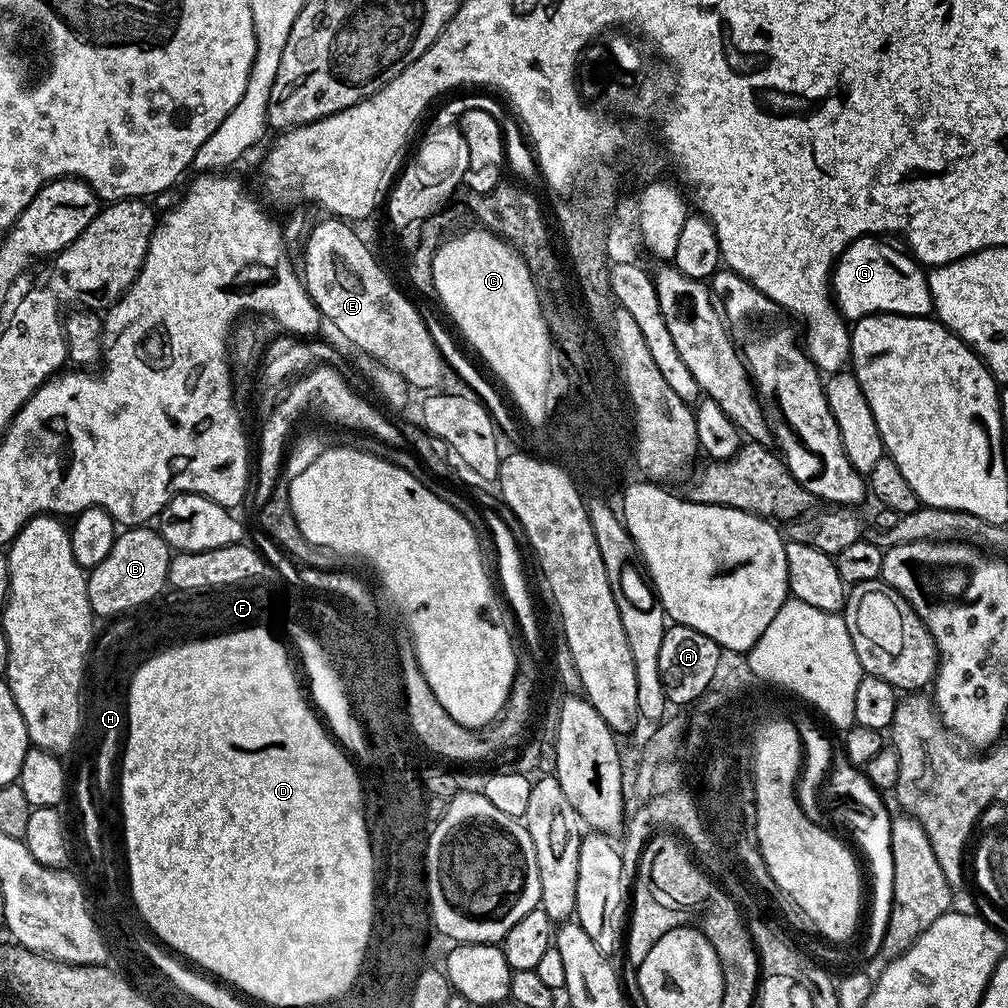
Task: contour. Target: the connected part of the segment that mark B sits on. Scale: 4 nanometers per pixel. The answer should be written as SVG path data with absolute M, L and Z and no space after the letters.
M128 526L117 535L110 554L87 573L88 597L97 617L115 618L131 608L140 608L155 600L165 591L168 582L168 567L173 553L159 531L152 526Z

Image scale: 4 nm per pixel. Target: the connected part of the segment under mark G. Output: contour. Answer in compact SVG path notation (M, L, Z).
M863 236L837 258L830 291L840 315L848 322L877 314L931 317L934 309L928 272L907 251L899 252L894 245L882 241L874 236Z

